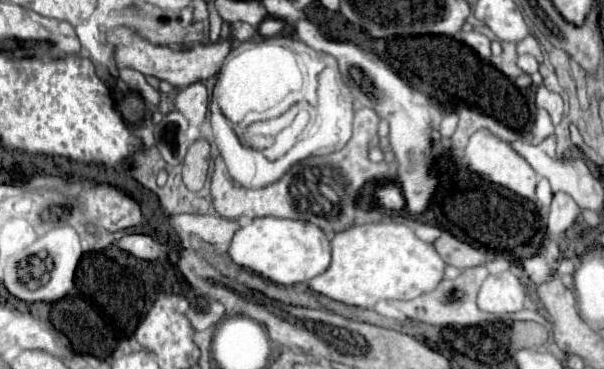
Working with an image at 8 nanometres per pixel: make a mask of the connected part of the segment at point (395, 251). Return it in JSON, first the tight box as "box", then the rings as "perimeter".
{"box":[308,216,444,309],"perimeter":[[[392,216],[392,219],[396,223],[366,223],[336,233],[332,239],[330,267],[322,275],[314,277],[308,287],[334,301],[364,309],[372,309],[378,301],[408,301],[434,291],[444,279],[444,259],[432,243],[414,235],[406,225],[406,218]]]}

